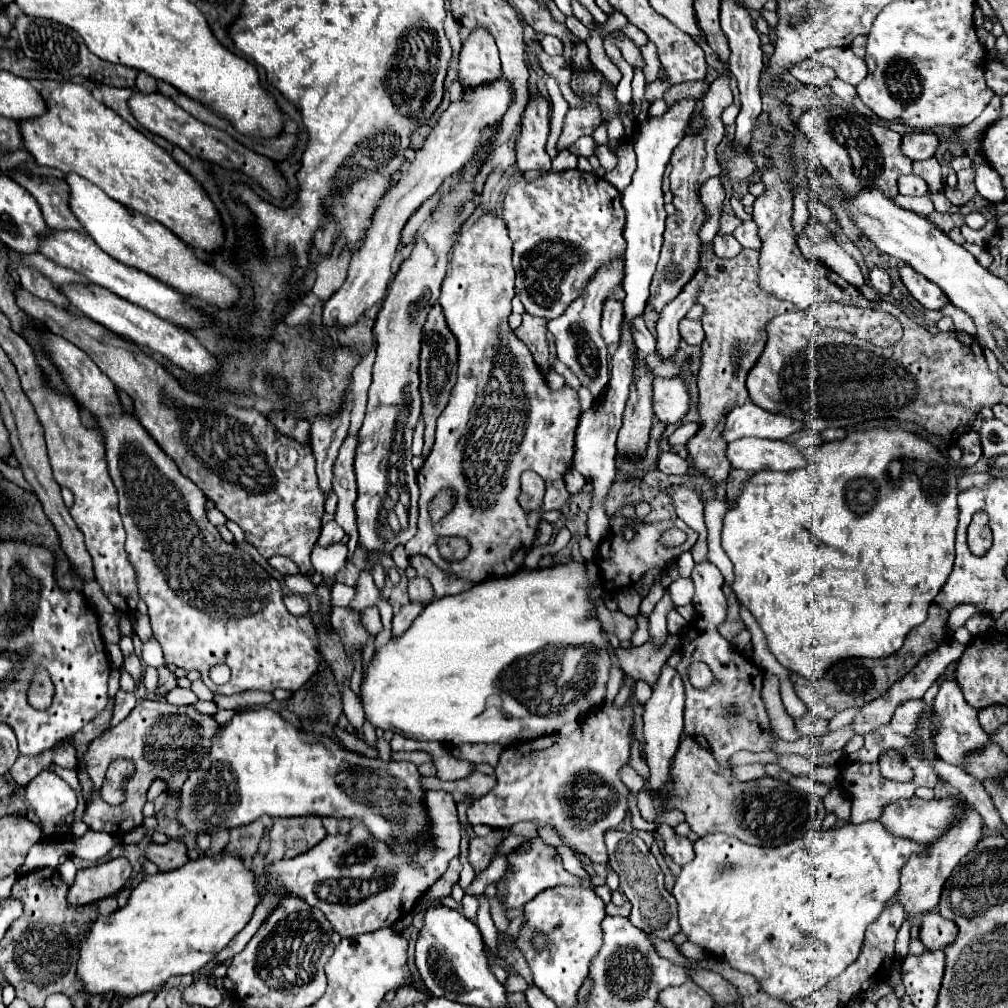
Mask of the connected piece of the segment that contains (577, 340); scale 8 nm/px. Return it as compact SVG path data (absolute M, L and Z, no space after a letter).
M617 260L609 268L603 268L585 288L585 292L555 320L547 322L547 330L555 336L557 342L557 356L563 364L571 368L571 372L579 378L579 382L589 388L593 398L597 400L603 390L607 388L609 380L609 366L607 366L607 344L601 338L599 322L601 322L601 308L607 298L607 294L619 286L619 280L623 276L623 264Z

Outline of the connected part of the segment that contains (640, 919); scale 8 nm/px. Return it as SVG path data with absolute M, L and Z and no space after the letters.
M609 830L605 834L605 844L609 852L609 862L613 870L619 874L619 886L627 900L633 904L633 910L629 914L629 920L633 926L637 926L643 932L651 932L653 936L661 940L671 940L675 934L679 934L679 922L677 922L677 902L671 892L663 886L663 872L657 866L655 856L645 846L645 842L635 836L633 832L623 830Z

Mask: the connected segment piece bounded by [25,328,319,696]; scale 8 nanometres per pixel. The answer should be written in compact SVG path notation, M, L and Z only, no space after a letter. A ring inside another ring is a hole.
M33 328L25 330L25 340L51 354L49 358L59 366L75 400L97 416L97 422L105 432L109 474L119 492L119 512L127 532L125 550L137 570L139 596L149 608L153 636L163 646L165 662L185 670L197 670L203 684L213 694L229 696L247 690L273 692L277 688L295 692L307 684L319 666L319 638L311 616L305 614L297 618L289 614L283 604L283 590L279 582L253 562L243 548L227 544L219 536L217 528L205 516L207 498L203 490L179 472L177 464L153 442L137 418L121 410L115 384L111 384L111 380L83 350L61 336ZM219 662L225 662L231 668L231 680L225 686L215 686L209 678L209 670Z

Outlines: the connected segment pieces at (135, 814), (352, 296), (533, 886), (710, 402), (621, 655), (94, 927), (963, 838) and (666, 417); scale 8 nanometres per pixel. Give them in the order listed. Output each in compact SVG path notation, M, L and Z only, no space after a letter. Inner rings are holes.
M143 700L139 702L131 714L119 722L119 726L109 728L103 736L95 738L91 746L87 748L87 754L83 754L85 770L95 786L95 794L91 796L91 802L83 810L83 822L95 830L95 832L107 832L111 836L123 836L125 832L141 826L143 822L143 804L147 788L155 778L163 778L167 782L167 790L173 792L173 796L179 798L179 790L183 782L187 780L187 772L195 768L195 764L201 760L201 756L209 750L211 738L219 730L217 722L207 716L199 714L193 706L171 706L161 700ZM115 758L131 758L135 762L135 774L127 782L127 798L121 806L109 806L99 796L99 788L105 780L105 772L109 764Z
M499 78L491 86L483 86L483 88L465 92L459 100L451 102L451 106L441 114L437 124L425 136L423 144L419 148L415 148L415 158L411 160L407 170L401 174L399 182L377 200L375 214L371 218L371 226L367 228L361 246L355 250L355 254L351 258L351 266L349 266L345 284L325 302L325 308L323 308L325 328L333 322L333 318L331 318L333 310L341 310L337 316L337 328L339 328L339 326L355 324L357 318L367 308L371 308L373 304L383 300L389 278L393 276L393 258L395 258L395 250L399 246L399 234L401 234L405 222L411 218L411 214L417 212L417 208L427 198L431 198L439 190L439 186L443 184L445 178L459 172L471 160L471 154L475 152L477 142L481 138L481 130L487 126L495 126L507 112L509 102L511 102L509 84L503 78Z
M535 838L535 840L527 840L527 844L509 854L509 862L511 862L511 868L509 872L497 882L497 890L499 890L499 896L503 900L503 904L507 908L521 908L525 906L533 896L537 896L541 890L547 890L547 888L553 888L553 886L577 886L579 884L579 878L569 874L561 862L555 862L553 856L557 852L551 848L551 846L545 846L541 838Z
M703 248L701 254L705 254L701 260L703 270L707 270L707 280L697 294L697 302L705 308L701 316L705 340L701 344L699 368L701 428L687 442L687 450L699 472L713 482L723 482L731 470L731 462L727 462L727 442L721 436L723 418L735 406L743 406L749 400L745 378L767 342L763 326L775 314L783 312L785 304L759 286L759 250L741 250L735 258L719 258L711 248Z
M668 634L665 644L659 649L648 640L639 648L617 648L615 656L619 658L623 674L631 676L635 682L643 680L653 688L661 676L665 660L679 651L680 645L680 642L674 642L674 635Z
M225 850L213 856L201 854L197 860L189 860L177 870L157 872L143 878L143 882L131 892L125 908L119 908L109 916L99 916L97 922L91 924L87 938L81 942L77 976L85 982L85 988L91 994L117 992L123 996L137 996L159 990L171 976L197 974L209 960L213 960L231 938L247 926L257 904L257 876L243 858Z
M967 806L963 818L937 842L931 844L931 852L929 856L911 856L907 866L901 870L901 886L897 892L897 900L903 904L905 914L917 918L925 912L931 912L937 908L939 904L939 896L941 896L941 888L945 884L945 880L951 876L953 868L961 862L961 858L975 848L975 844L981 838L981 828L983 828L983 818L975 812L973 806Z
M655 378L653 408L663 424L675 424L689 412L689 390L681 378Z

